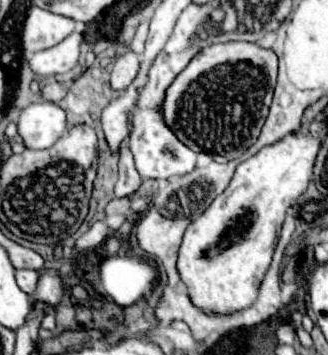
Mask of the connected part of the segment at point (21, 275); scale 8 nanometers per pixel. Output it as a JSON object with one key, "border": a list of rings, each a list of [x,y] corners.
{"border":[[[20,269],[20,271],[16,271],[16,281],[18,281],[20,289],[22,289],[24,293],[28,293],[28,295],[32,295],[32,293],[36,291],[38,277],[40,277],[40,275],[38,275],[36,271],[32,271],[32,269]]]}

